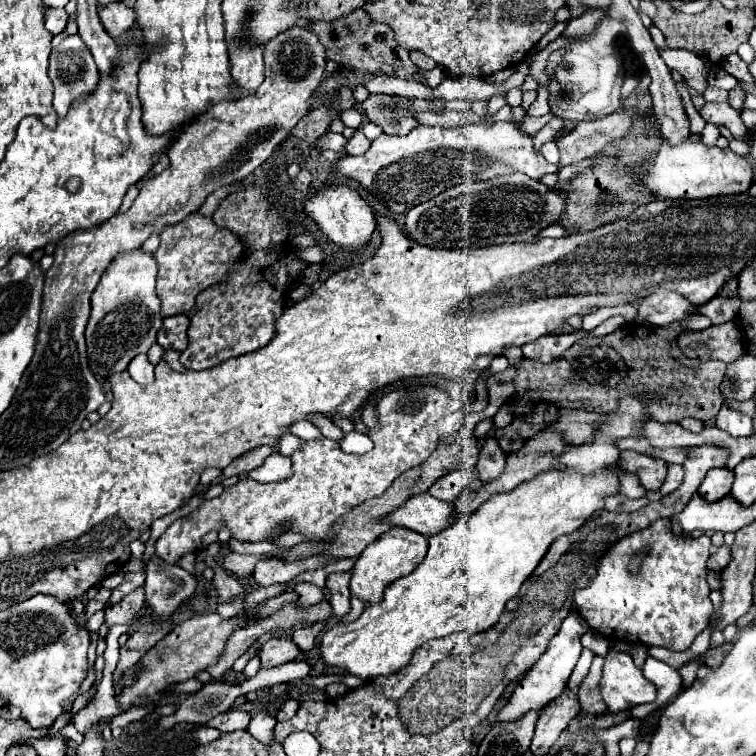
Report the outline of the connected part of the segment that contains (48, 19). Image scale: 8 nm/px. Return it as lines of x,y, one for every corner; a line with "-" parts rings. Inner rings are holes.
45,8
45,28
51,34
59,34
65,30
67,24
67,12
63,8

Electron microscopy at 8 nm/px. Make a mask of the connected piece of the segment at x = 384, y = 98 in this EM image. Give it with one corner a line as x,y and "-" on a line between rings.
371,94
363,104
361,112
373,124
377,124
385,134
407,136
419,126
415,112
409,106
411,98
395,94

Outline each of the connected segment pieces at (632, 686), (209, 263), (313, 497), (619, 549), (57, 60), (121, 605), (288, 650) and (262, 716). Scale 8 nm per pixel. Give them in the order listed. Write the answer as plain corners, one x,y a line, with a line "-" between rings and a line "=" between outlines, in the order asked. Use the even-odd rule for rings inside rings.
609,650
603,666
601,694
609,712
625,712
637,704
655,702
657,688
633,664
629,654
=
201,214
187,216
181,224
165,226
161,230
161,244
155,252
155,260
159,264
157,294
161,300
161,316
167,318
189,312
195,306
195,296
207,286
221,282
227,270
243,254
241,250
241,242
233,232
213,224
211,218
=
435,386
397,388
385,394
377,402
381,428
373,434
375,448
371,452
345,454
339,442
329,438
305,442
305,446
291,456
293,476
289,480
275,484
261,484
249,478
239,480
221,496
205,500
201,508
187,518
175,520
155,542
155,554
169,564
177,564
185,554
201,548
205,534
219,532
221,528
229,528
231,536
243,542
277,542
283,532
325,540
329,528
333,528
345,512
363,504
365,498
381,496
399,474
429,458
437,448
437,420
447,400
447,392
=
661,518
609,548
599,560
597,576
591,584
575,592
577,612
605,638
635,640
675,652
687,650
713,614
707,584
709,546
711,538
707,534
699,538
675,536
671,532
671,520
-
643,548
649,548
649,552
641,554
641,568
633,574
627,566
=
79,34
67,36
57,48
53,48
53,52
49,56
49,78
51,78
53,88
55,88
53,108
55,108
59,118
67,116
71,100
77,100
85,94
95,92
97,82
99,82
99,70
97,70
97,64
93,60
93,54
89,52
89,48
85,48
85,42
81,40
=
137,588
135,592
127,594
121,602
117,602
105,610
105,624
109,628
115,624
129,624
129,622
133,622
135,614
139,610
143,610
143,606
145,606
145,592
143,592
143,588
=
277,636
277,638
267,640
261,646
257,656
261,658
263,668
273,668
273,666
279,666
279,664
295,660
297,654
299,654
299,648
291,640
283,638
283,636
=
259,712
257,716
251,718
251,722
249,722
249,726
247,726
247,732
249,732
253,738
257,738
261,744
271,746
271,744
275,742
275,736
273,736
275,724
277,724
275,716
271,716
271,714
267,714
267,712

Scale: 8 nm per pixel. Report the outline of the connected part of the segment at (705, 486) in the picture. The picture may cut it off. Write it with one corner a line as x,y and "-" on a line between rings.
713,468
707,472
707,476
697,492
705,500
713,502
713,500
721,500
723,496
727,496
731,492
731,486
733,486
733,470

